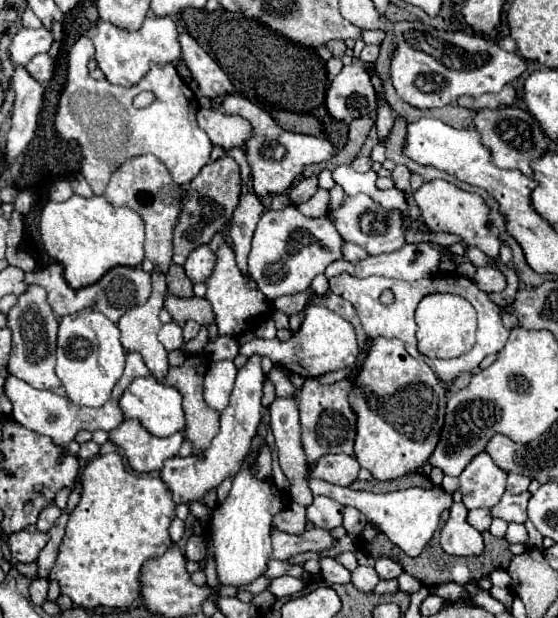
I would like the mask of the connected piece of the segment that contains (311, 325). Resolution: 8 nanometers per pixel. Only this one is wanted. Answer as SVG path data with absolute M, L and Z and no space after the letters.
M311 291L311 294L308 295L308 301L304 305L304 323L288 341L278 341L278 339L262 341L260 337L254 337L248 343L238 343L240 355L244 355L244 357L250 357L250 355L270 357L272 363L280 363L282 367L286 367L292 373L302 375L304 379L320 377L324 373L352 365L356 361L356 355L358 355L358 343L356 343L354 327L352 327L352 323L348 323L346 319L342 319L340 315L330 311L328 307L312 303L313 299L322 296L324 295L317 295Z

